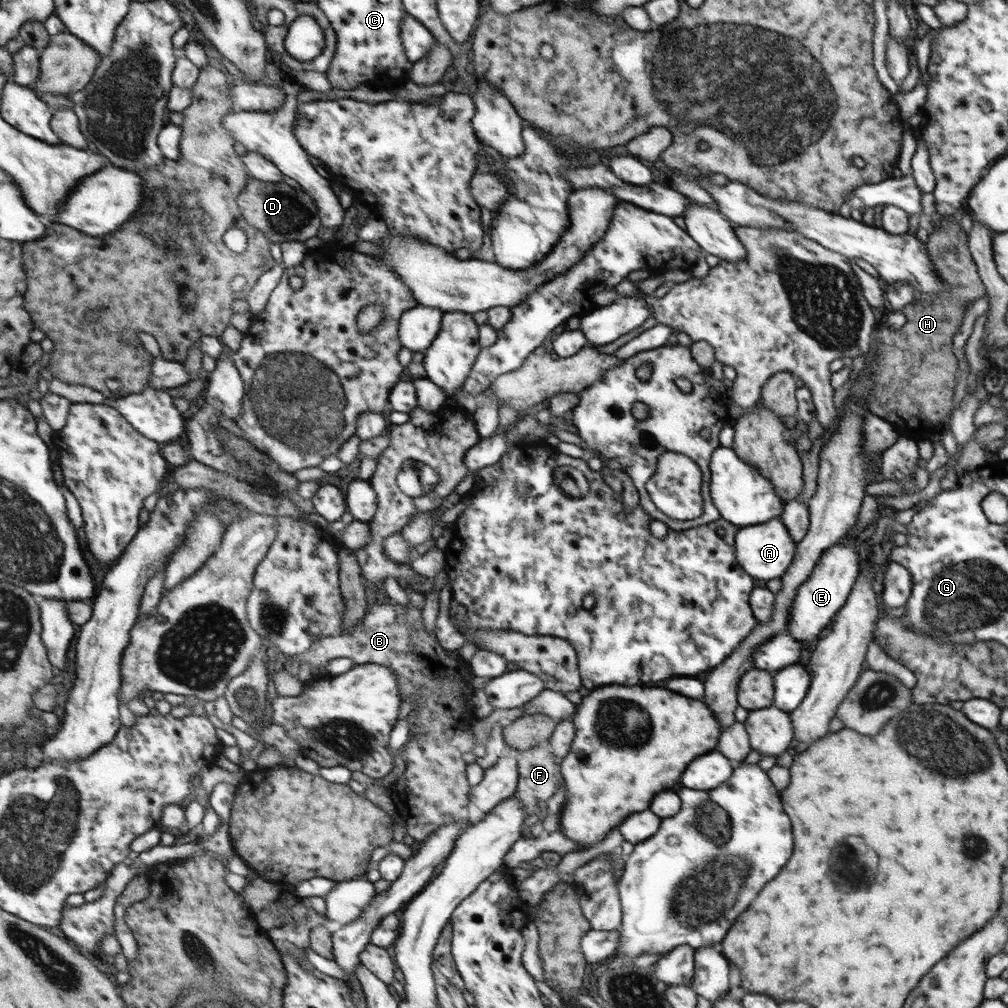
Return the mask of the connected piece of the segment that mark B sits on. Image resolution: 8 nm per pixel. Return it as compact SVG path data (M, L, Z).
M388 601L370 603L366 608L366 616L352 632L342 632L338 636L324 638L318 641L318 644L310 649L310 652L293 657L300 660L301 664L312 666L311 681L329 676L326 666L330 664L330 660L352 658L356 665L372 663L390 667L398 676L401 683L401 694L405 695L406 699L415 693L418 687L426 687L425 690L413 697L414 708L408 715L413 722L410 731L411 734L420 734L414 740L408 740L406 749L402 752L406 771L390 787L390 796L396 805L398 815L405 821L409 836L420 842L424 842L426 838L430 837L430 834L438 832L442 826L447 826L452 822L471 822L470 782L466 775L470 758L466 758L466 754L471 754L476 745L474 744L474 734L470 734L472 723L476 719L468 710L468 701L474 697L474 694L478 694L478 682L474 682L475 675L472 674L472 668L468 668L468 664L462 662L462 657L454 651L443 648L435 634L430 634L426 630L422 609L412 606L410 603L407 608L391 604Z

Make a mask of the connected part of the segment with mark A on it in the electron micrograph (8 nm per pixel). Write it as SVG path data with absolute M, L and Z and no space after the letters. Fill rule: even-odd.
M780 518L761 525L739 527L736 536L737 560L754 578L772 580L781 578L796 559L797 542Z

